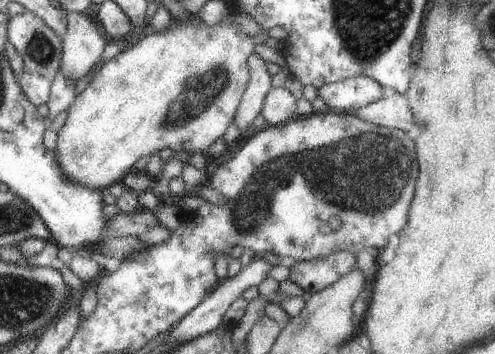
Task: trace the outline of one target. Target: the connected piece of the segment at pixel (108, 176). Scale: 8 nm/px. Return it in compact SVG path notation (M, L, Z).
M226 18L219 20L213 26L205 26L203 22L199 24L189 24L189 22L177 22L171 19L169 25L163 30L151 32L147 36L143 36L139 42L135 42L131 48L121 51L116 56L102 65L102 68L93 75L90 82L88 82L84 89L75 96L73 103L71 103L65 110L67 118L63 122L63 126L59 128L59 132L55 135L55 147L53 154L55 160L61 168L61 172L69 178L75 180L75 184L86 184L89 188L103 191L108 186L119 182L126 172L133 169L133 164L143 158L143 156L153 156L153 152L160 151L162 148L171 148L173 152L181 154L195 154L195 152L206 154L206 149L211 146L217 138L222 136L225 128L229 126L233 120L233 114L237 110L237 104L241 100L241 96L247 84L249 84L249 70L245 68L247 56L253 52L253 42L251 37L246 36L243 32L239 32L235 26L231 26Z

